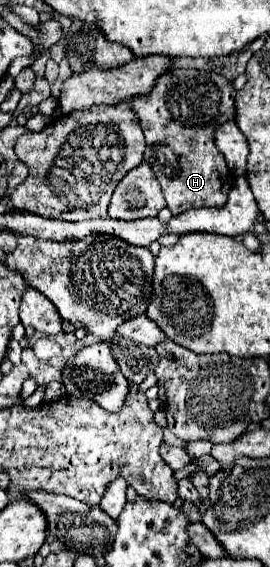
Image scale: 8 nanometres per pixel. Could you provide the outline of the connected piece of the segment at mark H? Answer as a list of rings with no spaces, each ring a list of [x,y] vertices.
[[[172,68],[158,78],[152,94],[132,100],[146,136],[144,160],[152,166],[172,216],[190,208],[222,208],[228,202],[234,178],[216,150],[214,130],[236,114],[232,92],[232,84],[220,74]]]

